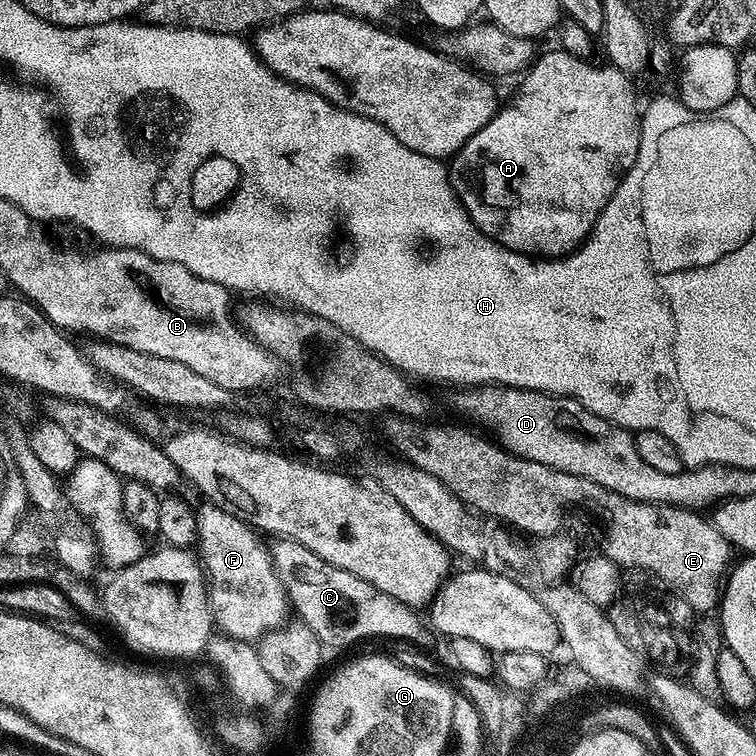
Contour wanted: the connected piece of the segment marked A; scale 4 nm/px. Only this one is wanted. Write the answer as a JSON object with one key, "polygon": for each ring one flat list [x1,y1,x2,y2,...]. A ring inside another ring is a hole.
{"polygon":[[555,51,546,53,544,57,541,55,523,73,522,79,524,81,521,82,516,97,505,108,503,105,497,111,496,117,490,122,486,122,486,126,482,126,482,130,478,130,478,134,474,134,474,138,470,138,470,142,466,142,466,146,462,146,459,152,451,157,450,163,447,165,448,178,452,182,452,188,462,202,462,206,467,210,476,229,504,248,509,248,512,252,521,252,522,255,533,258,568,256,587,240,596,224,596,219,602,214,606,202,610,202,614,190,620,185,622,175,620,160,630,162,634,158,638,158,638,146,640,145,640,117,642,112,639,107,636,109,636,92,632,89,633,81,629,76,611,66,594,68,596,66,593,63,574,58,569,52]]}

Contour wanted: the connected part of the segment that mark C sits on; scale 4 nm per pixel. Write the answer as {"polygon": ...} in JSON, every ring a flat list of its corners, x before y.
{"polygon":[[280,538,273,544,276,545,270,548,272,565,288,596,291,611,296,611,295,615,301,622,310,626,325,649,348,648,371,636,390,636,393,641,407,641,412,646,420,646,424,635,430,632,425,617,423,620,417,609,370,586,370,582,350,574,350,570,342,570,318,558,314,550,306,550,306,546,296,540]]}

